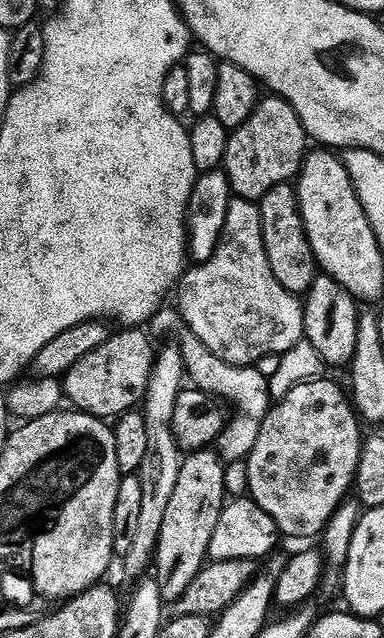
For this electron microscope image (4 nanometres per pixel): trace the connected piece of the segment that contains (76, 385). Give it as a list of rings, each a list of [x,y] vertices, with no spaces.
[[[121,329],[121,332],[110,334],[108,341],[103,345],[99,345],[99,349],[95,349],[95,353],[87,353],[87,357],[83,357],[83,361],[79,361],[71,368],[66,375],[63,376],[63,395],[66,400],[73,402],[70,403],[76,410],[84,411],[86,415],[93,415],[96,419],[103,419],[106,421],[116,420],[118,417],[125,414],[126,411],[132,411],[144,400],[145,390],[149,387],[149,378],[153,372],[153,361],[155,358],[155,343],[152,338],[144,330],[141,329]]]

